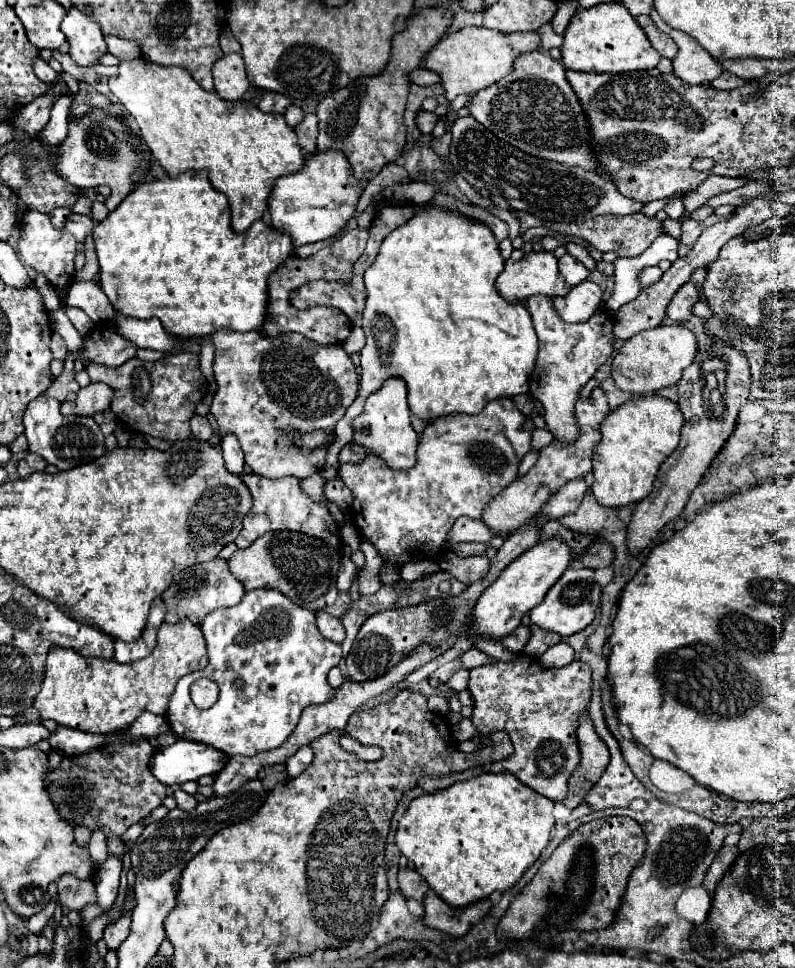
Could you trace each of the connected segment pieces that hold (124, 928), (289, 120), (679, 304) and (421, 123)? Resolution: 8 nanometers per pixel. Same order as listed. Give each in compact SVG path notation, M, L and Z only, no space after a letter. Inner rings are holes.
M131 912L122 914L114 924L110 924L106 930L104 930L104 942L106 942L106 948L108 950L118 950L120 944L128 938L128 932L130 932L131 925Z
M298 106L288 108L288 112L284 114L284 120L286 120L286 124L288 124L290 128L296 128L296 126L302 122L302 118L304 118L304 112L302 112L302 108L298 108Z
M692 282L684 284L668 304L666 316L674 322L684 322L692 316L692 306L698 302L698 290Z
M420 112L416 122L418 122L418 128L420 128L422 134L430 134L432 128L434 128L434 124L436 124L436 120L438 120L436 114L432 114L432 112Z

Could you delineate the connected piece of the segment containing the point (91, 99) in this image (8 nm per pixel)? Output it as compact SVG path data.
M78 82L78 86L80 86L78 94L72 94L70 90L66 90L66 94L74 98L74 100L72 100L72 106L70 106L70 116L72 116L72 118L80 120L82 116L86 116L86 112L88 112L90 108L100 108L100 110L104 110L106 114L112 112L114 116L128 118L126 110L124 110L120 104L112 104L108 96L100 94L98 90L94 90L88 82Z

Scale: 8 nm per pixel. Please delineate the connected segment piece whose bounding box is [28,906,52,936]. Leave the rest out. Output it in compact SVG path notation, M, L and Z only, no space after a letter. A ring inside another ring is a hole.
M50 906L46 908L46 910L42 910L40 914L36 914L36 916L32 916L32 920L28 920L28 930L32 932L32 934L36 934L36 936L40 936L42 934L42 930L44 930L44 926L48 924L48 920L50 920Z

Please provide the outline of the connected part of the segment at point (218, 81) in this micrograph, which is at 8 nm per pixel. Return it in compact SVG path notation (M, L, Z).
M228 54L214 64L214 90L222 100L240 100L248 86L240 54Z

